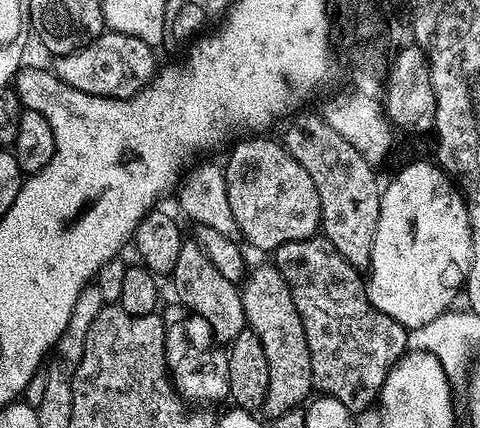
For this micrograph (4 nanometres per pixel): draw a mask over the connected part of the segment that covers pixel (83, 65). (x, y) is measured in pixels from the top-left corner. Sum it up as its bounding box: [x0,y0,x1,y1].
[54,30,158,98]

